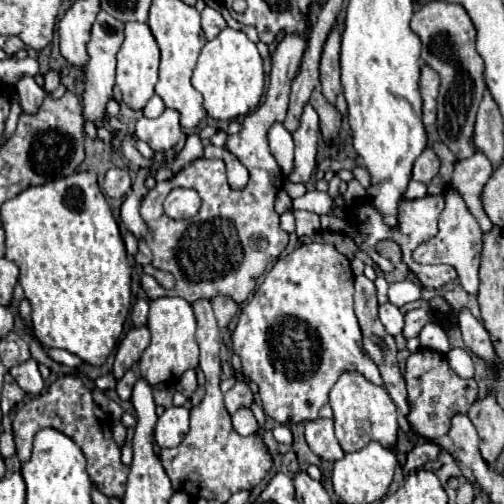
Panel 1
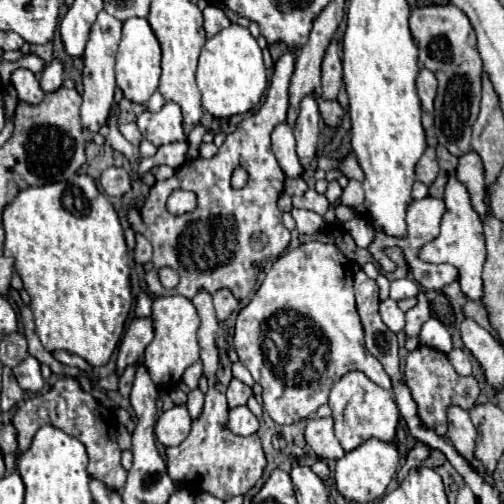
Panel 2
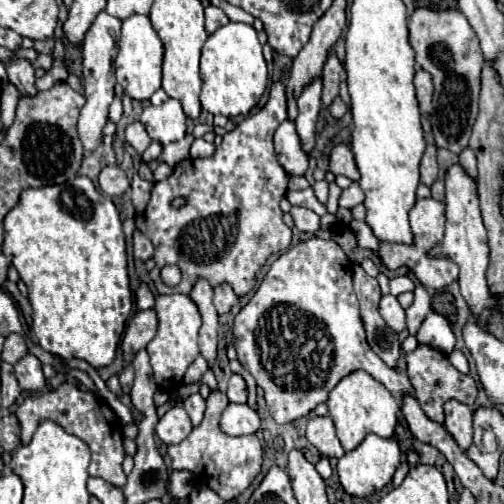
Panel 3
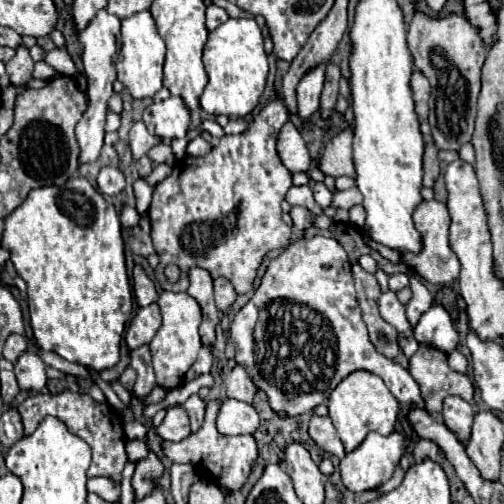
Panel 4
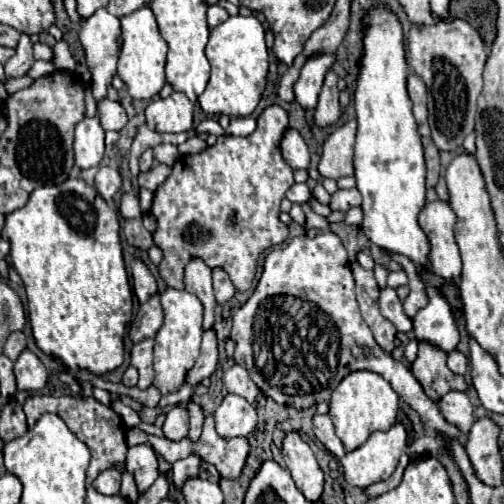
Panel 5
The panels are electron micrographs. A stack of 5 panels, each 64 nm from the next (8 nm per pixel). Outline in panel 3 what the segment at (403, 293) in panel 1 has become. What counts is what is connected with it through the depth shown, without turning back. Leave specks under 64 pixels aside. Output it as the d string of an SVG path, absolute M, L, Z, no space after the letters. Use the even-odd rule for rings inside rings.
M398 276L390 280L390 294L392 296L400 296L402 292L412 292L414 290L414 282L408 276Z

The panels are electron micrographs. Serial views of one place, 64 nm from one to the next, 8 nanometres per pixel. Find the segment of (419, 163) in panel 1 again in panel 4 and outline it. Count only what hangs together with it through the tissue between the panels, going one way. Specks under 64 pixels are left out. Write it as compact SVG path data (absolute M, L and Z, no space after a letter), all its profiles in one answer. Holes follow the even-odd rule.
M426 144L424 150L424 186L432 188L438 178L438 148L434 144Z

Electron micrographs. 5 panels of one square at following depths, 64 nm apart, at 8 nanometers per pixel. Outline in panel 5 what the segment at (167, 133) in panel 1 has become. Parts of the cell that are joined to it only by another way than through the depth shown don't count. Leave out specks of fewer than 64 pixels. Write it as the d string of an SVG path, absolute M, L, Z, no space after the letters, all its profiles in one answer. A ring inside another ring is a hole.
M174 92L168 98L154 98L146 108L146 126L156 132L180 134L192 128L194 104L182 94Z

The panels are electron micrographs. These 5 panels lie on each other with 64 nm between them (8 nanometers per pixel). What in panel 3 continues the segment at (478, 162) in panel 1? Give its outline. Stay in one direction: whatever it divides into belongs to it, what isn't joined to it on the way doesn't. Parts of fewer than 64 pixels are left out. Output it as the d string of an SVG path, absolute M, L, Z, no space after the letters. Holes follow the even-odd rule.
M470 148L462 150L460 154L460 166L464 168L464 172L472 178L472 180L478 180L478 172L476 172L476 156Z

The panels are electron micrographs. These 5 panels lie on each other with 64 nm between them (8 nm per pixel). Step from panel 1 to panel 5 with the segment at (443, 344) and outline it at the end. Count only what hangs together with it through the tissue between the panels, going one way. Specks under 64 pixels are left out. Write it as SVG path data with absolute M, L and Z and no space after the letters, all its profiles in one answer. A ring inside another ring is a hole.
M426 288L426 292L428 292L430 302L428 302L426 308L422 308L414 316L414 334L422 342L428 342L428 344L432 344L432 346L436 346L436 348L440 348L444 352L452 352L456 348L456 344L458 344L458 328L456 328L452 312L450 312L450 306L436 288Z

